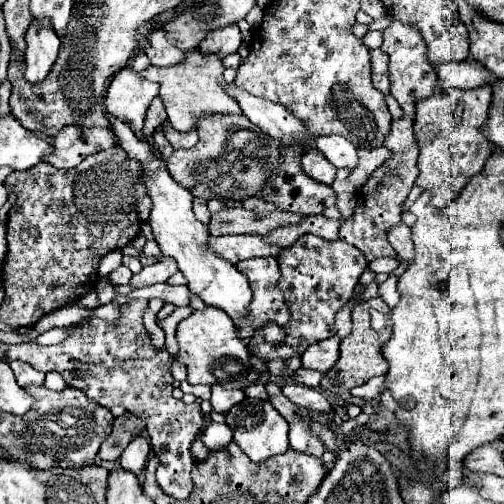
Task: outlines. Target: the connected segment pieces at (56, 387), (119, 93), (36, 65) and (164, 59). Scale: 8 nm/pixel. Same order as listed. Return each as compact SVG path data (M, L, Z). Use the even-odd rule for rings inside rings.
M55 371L47 373L47 379L45 379L45 387L47 389L51 389L51 391L63 391L63 385L65 385L65 381L63 381L63 377L59 373L55 373Z
M125 67L113 77L107 89L105 107L111 115L129 123L139 139L145 139L149 141L149 145L153 145L153 139L143 133L143 121L147 107L157 93L159 83L147 81L133 67Z
M33 21L25 41L25 79L29 83L41 83L51 73L51 67L59 55L59 37L47 21Z
M157 29L149 35L149 43L145 45L145 53L147 57L151 59L153 65L159 65L159 67L167 67L167 65L175 65L175 63L181 63L187 53L181 51L169 37L163 29Z

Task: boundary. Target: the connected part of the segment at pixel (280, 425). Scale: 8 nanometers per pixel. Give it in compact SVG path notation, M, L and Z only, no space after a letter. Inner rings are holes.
M245 397L243 403L237 403L235 407L231 407L229 413L225 413L227 425L233 431L233 441L249 455L251 461L259 463L265 461L273 455L285 453L289 449L289 439L287 439L287 421L279 415L279 411L263 399L253 399L253 397Z

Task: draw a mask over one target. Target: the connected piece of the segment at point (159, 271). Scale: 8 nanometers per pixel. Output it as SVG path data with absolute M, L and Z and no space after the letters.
M161 255L155 265L143 267L141 273L133 275L131 277L131 283L127 287L115 287L115 291L121 293L121 295L127 295L135 287L147 287L147 285L155 285L155 283L165 283L173 273L177 273L175 259Z

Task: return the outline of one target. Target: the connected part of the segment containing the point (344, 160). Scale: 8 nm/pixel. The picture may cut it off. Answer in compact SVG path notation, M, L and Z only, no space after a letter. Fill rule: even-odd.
M341 135L317 137L315 143L317 143L317 149L327 157L327 161L331 161L337 169L353 171L357 167L357 163L359 163L357 149Z

